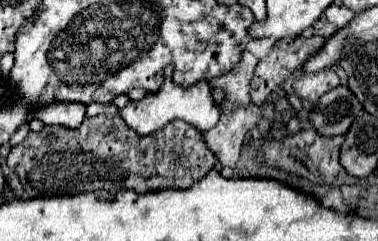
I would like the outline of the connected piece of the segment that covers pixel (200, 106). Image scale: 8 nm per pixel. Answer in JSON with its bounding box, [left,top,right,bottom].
[119,65,221,135]

